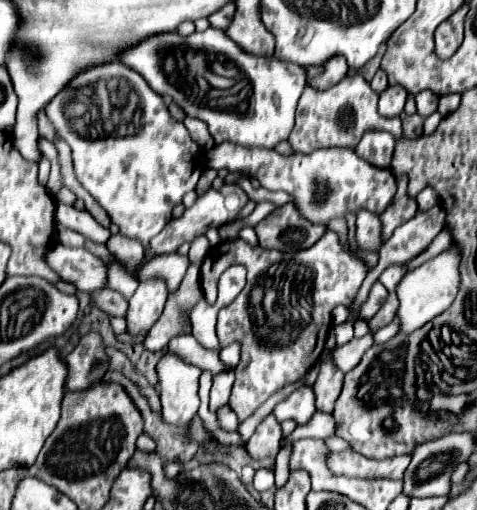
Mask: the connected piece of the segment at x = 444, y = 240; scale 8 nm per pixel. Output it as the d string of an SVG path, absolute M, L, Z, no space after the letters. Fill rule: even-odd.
M444 230L444 232L440 232L440 234L434 238L425 251L408 261L406 266L408 269L414 269L436 257L441 252L444 252L444 250L448 250L450 246L452 246L452 238L450 238L450 234Z

